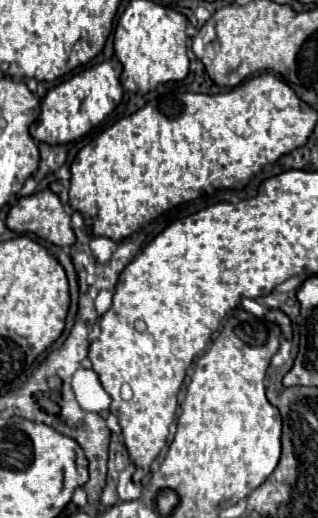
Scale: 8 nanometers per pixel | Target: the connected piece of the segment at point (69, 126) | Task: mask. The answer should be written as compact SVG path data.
M112 58L102 64L90 66L48 90L42 102L40 118L30 126L32 138L46 144L68 144L88 134L121 102L124 90L120 86L120 74L122 66L116 58Z

